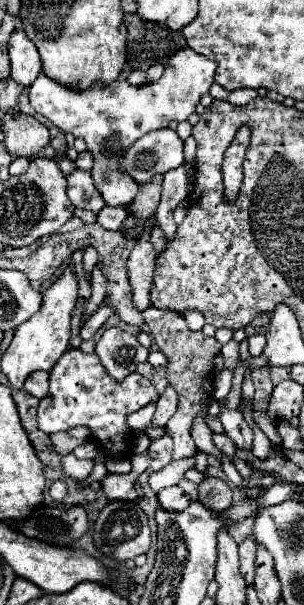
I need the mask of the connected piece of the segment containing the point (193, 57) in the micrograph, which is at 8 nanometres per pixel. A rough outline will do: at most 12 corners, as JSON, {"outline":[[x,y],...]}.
{"outline":[[182,48],[162,78],[74,92],[40,74],[30,104],[86,140],[106,206],[140,186],[120,168],[146,132],[186,120],[216,62]]}

